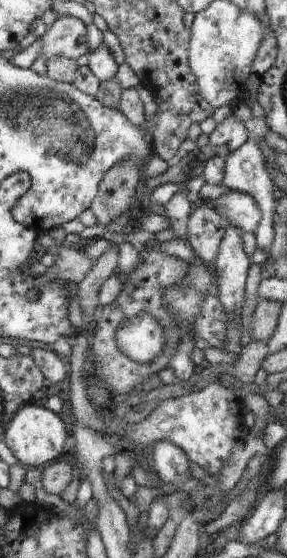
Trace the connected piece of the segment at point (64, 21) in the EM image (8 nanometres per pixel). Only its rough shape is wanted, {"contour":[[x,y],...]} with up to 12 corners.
{"contour":[[59,17],[41,38],[37,57],[77,60],[89,52],[87,27]]}

